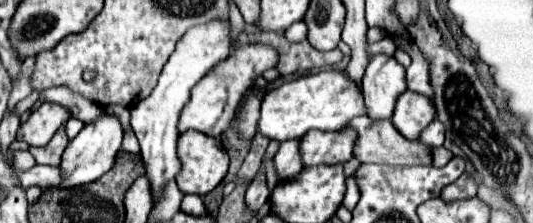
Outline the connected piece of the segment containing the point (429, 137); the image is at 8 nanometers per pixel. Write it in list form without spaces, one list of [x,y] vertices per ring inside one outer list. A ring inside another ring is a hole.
[[[435,119],[433,123],[429,123],[423,131],[423,135],[419,135],[421,143],[427,143],[429,147],[441,147],[445,141],[445,127],[443,123],[439,123],[439,119]]]

